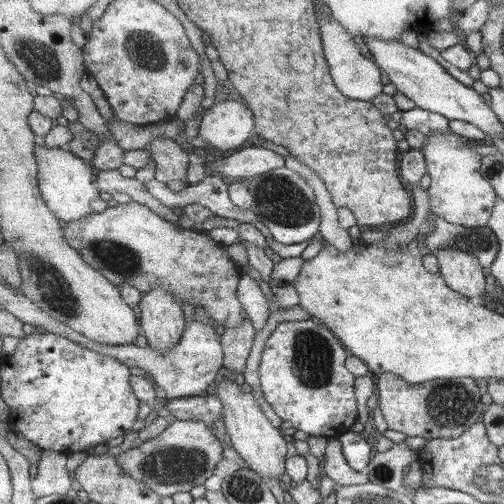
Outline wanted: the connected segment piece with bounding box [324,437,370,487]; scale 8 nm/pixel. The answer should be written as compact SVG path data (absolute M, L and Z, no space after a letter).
M339 437L329 438L325 458L324 473L331 478L338 487L367 484L367 482L370 481L370 476L367 471L357 472L349 466Z

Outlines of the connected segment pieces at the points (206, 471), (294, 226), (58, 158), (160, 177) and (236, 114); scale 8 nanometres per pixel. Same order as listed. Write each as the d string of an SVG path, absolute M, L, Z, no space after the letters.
M174 420L167 427L163 434L155 438L151 438L144 442L141 447L129 449L117 456L117 463L125 469L127 475L145 483L151 490L157 491L157 494L170 496L178 492L189 492L195 488L195 485L205 484L217 470L217 464L223 460L223 444L221 444L221 436L213 434L213 430L207 426L202 420Z
M281 167L256 176L248 185L254 202L251 210L268 226L277 242L285 245L310 241L320 230L322 212L316 191L297 171Z
M43 143L36 146L36 158L39 168L40 192L47 206L64 224L91 215L91 202L99 199L100 188L96 183L97 169L72 151L61 147L47 147Z
M155 139L149 150L156 163L155 178L158 182L167 185L167 182L181 180L186 181L184 188L191 186L186 178L189 154L181 147L180 142L173 139Z
M228 98L226 101L217 101L204 112L198 137L205 140L209 146L218 150L239 150L249 145L251 134L256 131L256 116L252 108L243 101Z

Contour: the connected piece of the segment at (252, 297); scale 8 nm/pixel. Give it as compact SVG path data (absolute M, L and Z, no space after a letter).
M247 262L241 268L242 277L237 296L239 296L241 304L243 304L248 313L249 319L253 321L256 331L259 331L261 328L265 328L271 310L269 302L265 298L265 292L259 288L258 281L248 274L249 265L251 265L250 262Z

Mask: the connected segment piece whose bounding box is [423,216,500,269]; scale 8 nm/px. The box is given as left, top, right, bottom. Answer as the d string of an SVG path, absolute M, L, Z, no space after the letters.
M436 216L434 229L423 235L425 246L439 251L445 247L455 247L477 255L484 268L491 268L499 254L499 239L487 227L467 228L459 224L451 224L443 216Z

